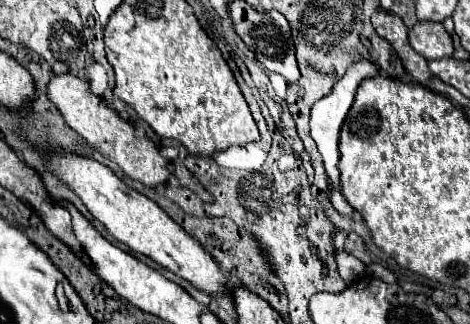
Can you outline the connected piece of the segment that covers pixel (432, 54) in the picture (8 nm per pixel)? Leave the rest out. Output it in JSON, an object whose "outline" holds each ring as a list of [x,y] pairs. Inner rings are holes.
{"outline":[[[418,21],[408,31],[408,43],[428,61],[450,57],[454,51],[452,37],[446,33],[442,23],[436,21]]]}

